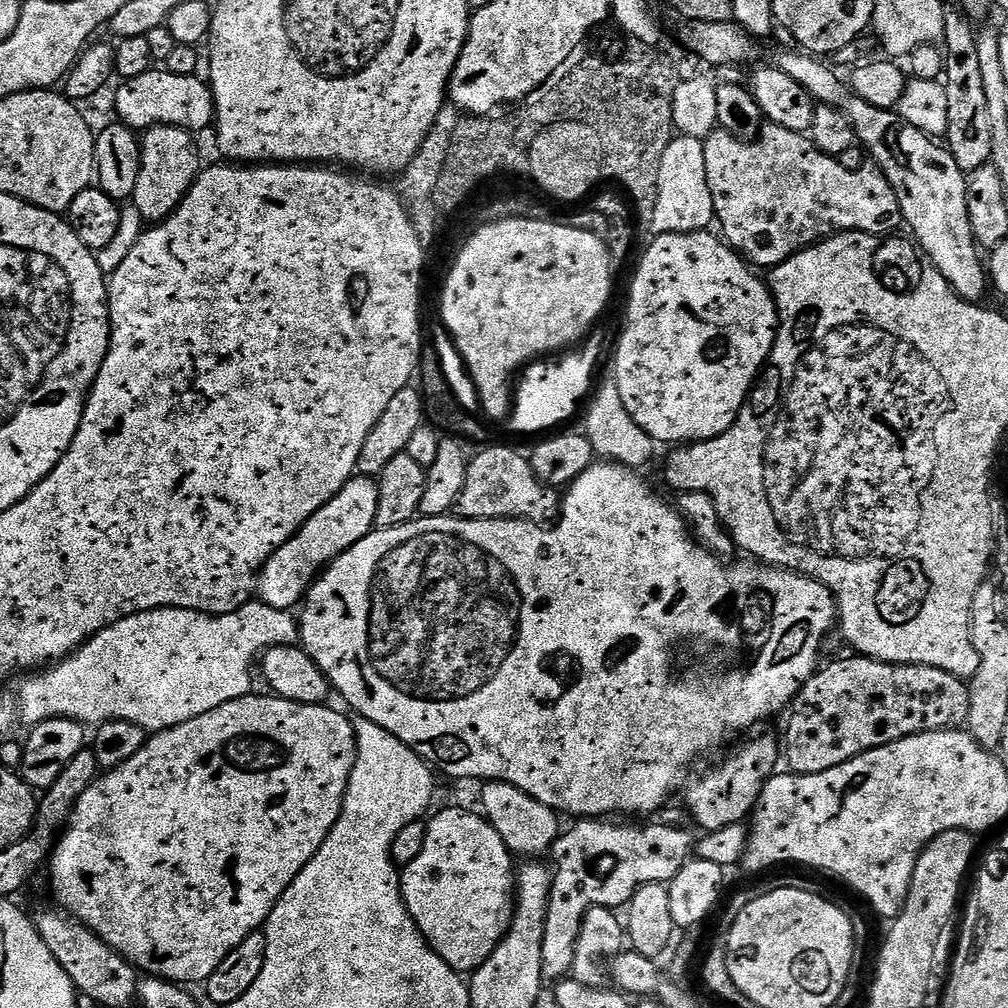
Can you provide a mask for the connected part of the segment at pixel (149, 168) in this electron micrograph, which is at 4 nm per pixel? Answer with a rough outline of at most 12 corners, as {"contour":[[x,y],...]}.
{"contour":[[188,129],[143,133],[130,202],[165,220],[202,171]]}

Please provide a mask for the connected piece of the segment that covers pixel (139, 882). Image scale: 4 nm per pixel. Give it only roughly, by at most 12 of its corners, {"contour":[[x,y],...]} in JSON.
{"contour":[[249,694],[97,775],[55,903],[206,982],[334,830],[356,726]]}

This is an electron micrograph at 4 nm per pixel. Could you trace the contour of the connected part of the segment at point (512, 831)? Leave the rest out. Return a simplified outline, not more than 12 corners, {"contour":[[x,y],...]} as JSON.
{"contour":[[505,780],[483,785],[482,815],[509,852],[540,858],[561,817]]}

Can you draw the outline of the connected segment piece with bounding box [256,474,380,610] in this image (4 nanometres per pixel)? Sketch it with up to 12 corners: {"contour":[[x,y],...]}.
{"contour":[[357,474],[264,563],[256,596],[292,610],[376,528]]}

